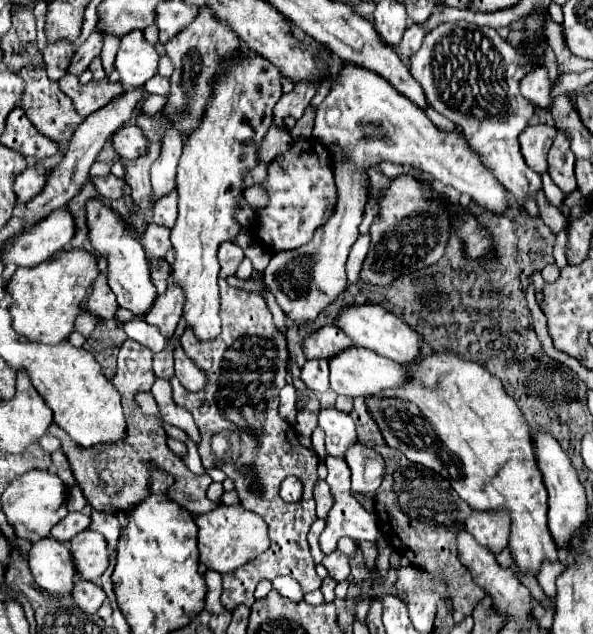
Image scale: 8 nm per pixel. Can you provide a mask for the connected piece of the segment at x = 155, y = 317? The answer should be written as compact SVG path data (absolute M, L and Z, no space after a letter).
M168 278L168 290L160 296L156 296L150 312L146 314L146 322L154 324L160 328L160 332L170 338L178 326L178 320L182 316L182 308L184 308L184 292L178 288L178 284L174 284L174 280Z

